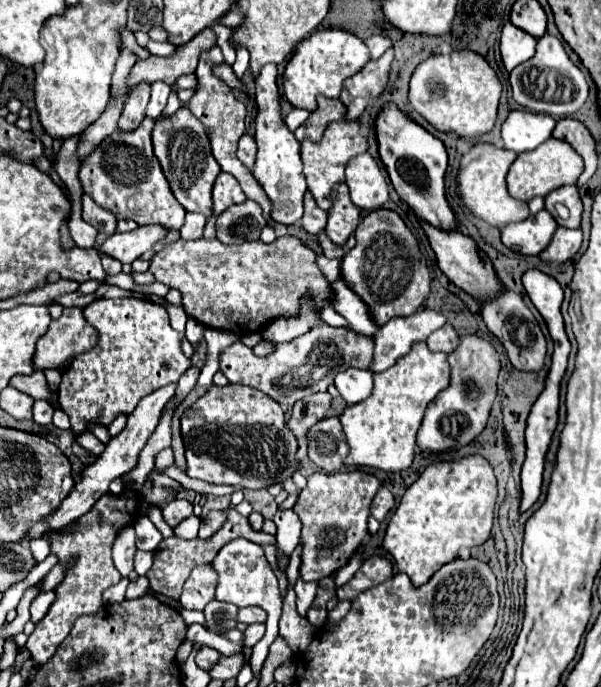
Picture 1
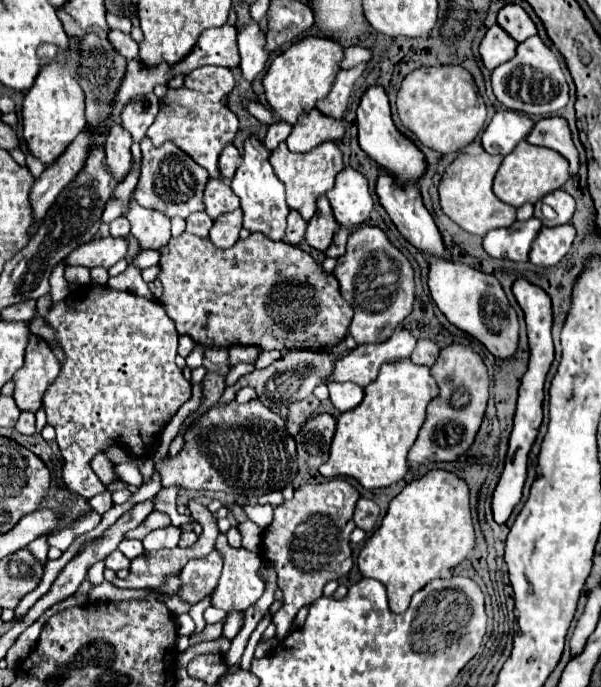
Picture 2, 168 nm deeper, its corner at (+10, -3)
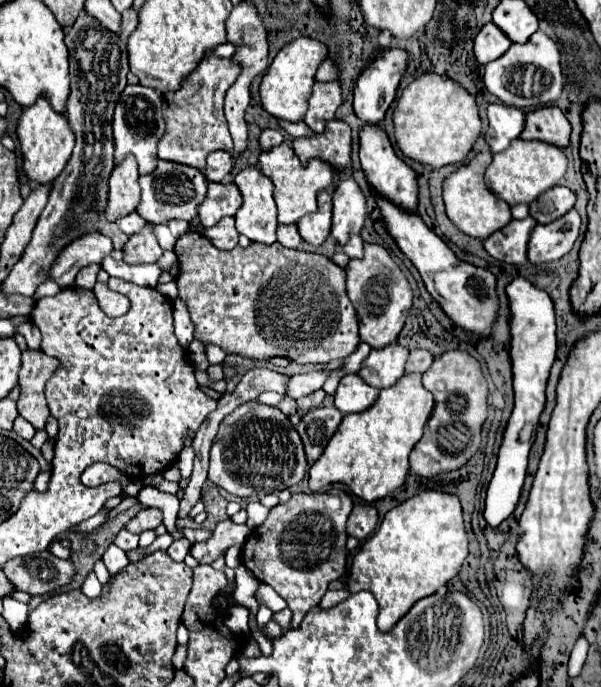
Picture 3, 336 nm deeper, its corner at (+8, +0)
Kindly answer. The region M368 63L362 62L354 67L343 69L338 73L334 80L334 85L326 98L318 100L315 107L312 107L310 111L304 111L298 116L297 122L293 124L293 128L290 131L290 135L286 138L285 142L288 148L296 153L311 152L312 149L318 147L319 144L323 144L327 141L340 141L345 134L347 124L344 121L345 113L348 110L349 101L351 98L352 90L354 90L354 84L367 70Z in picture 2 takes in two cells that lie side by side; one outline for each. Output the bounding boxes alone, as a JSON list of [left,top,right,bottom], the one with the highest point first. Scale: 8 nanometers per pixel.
[[315,62,367,120],[285,107,347,152]]

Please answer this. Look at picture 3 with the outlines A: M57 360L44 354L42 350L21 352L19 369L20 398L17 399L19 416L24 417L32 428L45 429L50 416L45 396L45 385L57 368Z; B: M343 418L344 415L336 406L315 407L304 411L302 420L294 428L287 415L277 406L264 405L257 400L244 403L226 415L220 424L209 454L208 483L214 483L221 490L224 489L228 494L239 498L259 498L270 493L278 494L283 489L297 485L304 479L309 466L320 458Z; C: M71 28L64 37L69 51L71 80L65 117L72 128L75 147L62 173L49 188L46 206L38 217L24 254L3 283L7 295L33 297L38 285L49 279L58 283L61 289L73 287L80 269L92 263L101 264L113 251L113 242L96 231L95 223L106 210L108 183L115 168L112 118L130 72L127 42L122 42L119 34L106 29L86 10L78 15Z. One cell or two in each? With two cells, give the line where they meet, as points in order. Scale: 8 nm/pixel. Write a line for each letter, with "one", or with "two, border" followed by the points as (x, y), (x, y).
A: one
B: two, border (295, 427), (302, 442), (305, 457), (310, 464)
C: two, border (95, 231), (77, 236), (58, 253), (49, 269), (50, 278)

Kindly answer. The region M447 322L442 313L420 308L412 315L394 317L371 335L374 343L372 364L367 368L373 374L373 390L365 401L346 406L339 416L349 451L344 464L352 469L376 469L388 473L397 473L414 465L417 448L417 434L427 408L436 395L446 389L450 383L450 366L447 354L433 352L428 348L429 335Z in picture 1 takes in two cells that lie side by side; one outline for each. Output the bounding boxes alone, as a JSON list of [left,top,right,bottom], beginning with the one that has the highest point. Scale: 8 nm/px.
[[367,308,446,374],[339,342,450,473]]

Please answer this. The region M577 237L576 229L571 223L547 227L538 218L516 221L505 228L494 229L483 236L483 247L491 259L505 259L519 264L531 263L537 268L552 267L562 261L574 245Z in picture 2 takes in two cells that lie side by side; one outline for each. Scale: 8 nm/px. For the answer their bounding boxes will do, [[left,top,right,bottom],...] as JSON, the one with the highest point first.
[[483,217,543,264],[529,223,577,268]]

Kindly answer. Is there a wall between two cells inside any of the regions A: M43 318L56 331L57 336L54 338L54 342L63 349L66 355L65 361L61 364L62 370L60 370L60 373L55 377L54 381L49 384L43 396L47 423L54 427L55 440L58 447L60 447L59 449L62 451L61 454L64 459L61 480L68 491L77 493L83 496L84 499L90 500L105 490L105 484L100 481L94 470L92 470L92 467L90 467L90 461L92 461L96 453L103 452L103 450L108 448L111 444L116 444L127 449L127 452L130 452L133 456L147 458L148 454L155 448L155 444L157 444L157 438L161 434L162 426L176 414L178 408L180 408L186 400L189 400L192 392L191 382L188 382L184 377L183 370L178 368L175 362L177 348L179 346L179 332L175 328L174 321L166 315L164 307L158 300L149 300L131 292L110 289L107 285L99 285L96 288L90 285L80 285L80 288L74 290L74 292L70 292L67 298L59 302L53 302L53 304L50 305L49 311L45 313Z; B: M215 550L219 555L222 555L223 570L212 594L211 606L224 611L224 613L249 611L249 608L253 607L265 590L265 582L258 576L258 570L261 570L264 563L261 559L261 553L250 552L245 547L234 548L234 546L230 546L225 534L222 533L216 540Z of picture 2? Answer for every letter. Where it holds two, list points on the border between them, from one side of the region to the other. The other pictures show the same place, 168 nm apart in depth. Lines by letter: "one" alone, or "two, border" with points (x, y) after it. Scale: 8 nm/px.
A: one
B: one

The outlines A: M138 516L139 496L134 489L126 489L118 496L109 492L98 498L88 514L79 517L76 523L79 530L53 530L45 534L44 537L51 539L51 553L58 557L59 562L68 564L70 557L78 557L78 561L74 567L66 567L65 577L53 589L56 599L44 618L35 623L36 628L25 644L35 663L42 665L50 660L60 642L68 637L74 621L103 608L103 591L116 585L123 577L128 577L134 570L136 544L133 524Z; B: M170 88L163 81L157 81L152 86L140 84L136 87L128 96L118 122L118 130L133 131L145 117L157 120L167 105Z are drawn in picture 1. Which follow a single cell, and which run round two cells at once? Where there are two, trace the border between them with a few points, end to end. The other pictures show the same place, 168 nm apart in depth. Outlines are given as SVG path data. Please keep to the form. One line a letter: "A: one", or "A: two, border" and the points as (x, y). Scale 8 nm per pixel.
A: two, border (132, 526), (127, 525), (114, 537), (110, 549), (112, 562), (122, 577)
B: two, border (151, 86), (144, 109), (145, 116)

